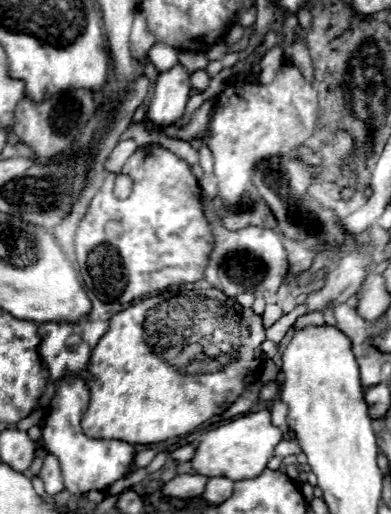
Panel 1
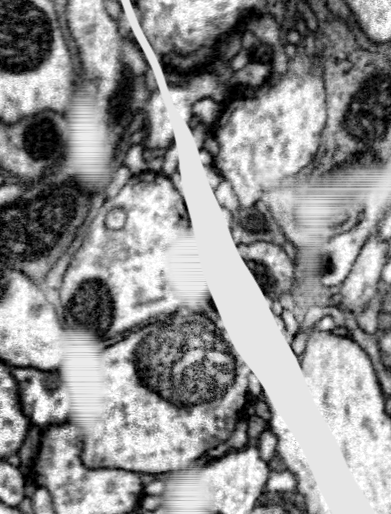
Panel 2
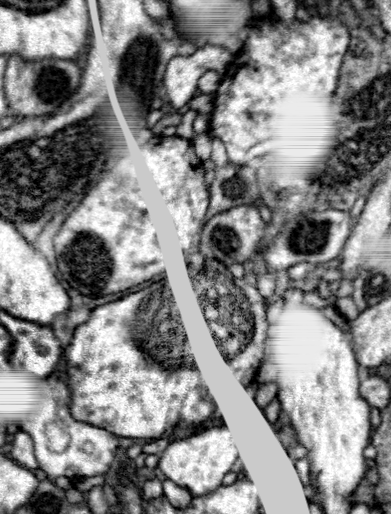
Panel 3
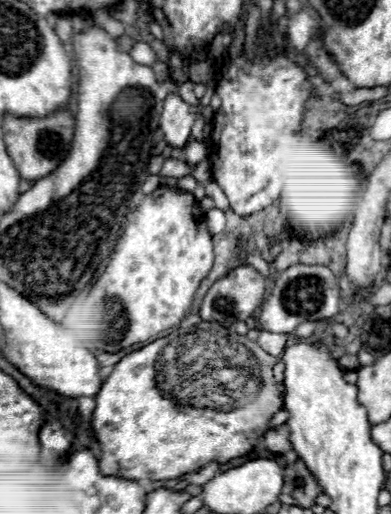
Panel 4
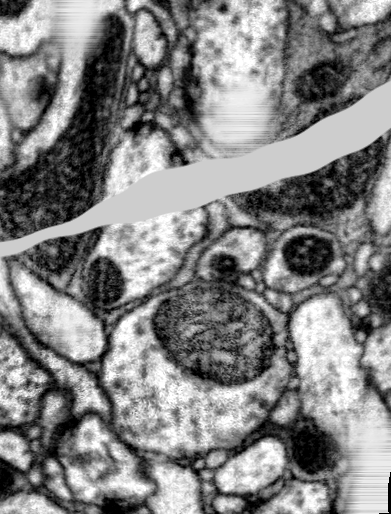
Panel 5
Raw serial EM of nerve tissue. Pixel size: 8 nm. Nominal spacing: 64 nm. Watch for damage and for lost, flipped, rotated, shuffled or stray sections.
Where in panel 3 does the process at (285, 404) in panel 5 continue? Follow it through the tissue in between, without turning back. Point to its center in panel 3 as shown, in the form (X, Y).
(268, 391)

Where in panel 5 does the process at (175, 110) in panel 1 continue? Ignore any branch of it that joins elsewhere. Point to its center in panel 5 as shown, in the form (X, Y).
(149, 41)

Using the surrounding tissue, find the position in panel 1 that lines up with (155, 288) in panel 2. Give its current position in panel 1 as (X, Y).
(165, 256)

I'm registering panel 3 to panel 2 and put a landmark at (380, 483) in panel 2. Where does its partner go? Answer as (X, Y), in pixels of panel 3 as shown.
(347, 469)

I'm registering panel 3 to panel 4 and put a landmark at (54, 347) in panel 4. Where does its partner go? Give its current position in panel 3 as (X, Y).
(28, 278)

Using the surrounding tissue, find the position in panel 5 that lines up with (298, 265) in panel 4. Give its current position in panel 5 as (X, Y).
(307, 229)

